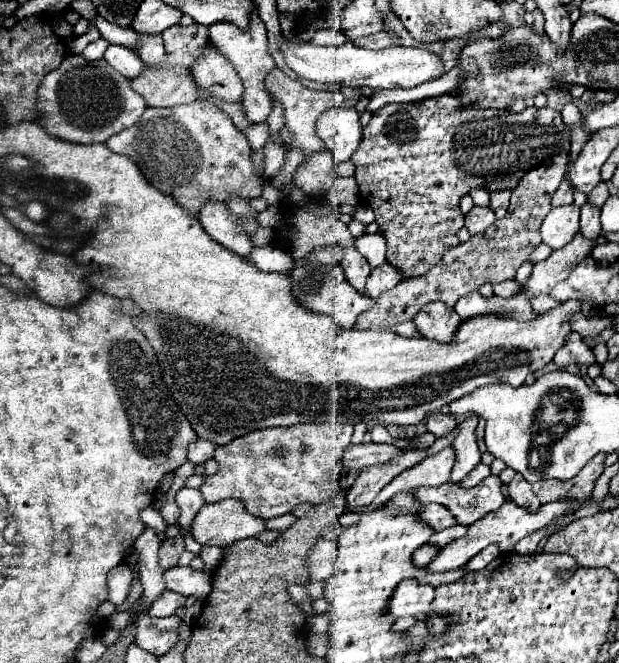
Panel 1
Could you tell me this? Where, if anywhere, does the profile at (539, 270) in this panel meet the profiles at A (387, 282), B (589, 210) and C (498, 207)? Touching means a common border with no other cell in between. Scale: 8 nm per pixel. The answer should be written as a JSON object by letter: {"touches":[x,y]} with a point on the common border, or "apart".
{"A":"apart","B":{"touches":[585,237]},"C":"apart"}

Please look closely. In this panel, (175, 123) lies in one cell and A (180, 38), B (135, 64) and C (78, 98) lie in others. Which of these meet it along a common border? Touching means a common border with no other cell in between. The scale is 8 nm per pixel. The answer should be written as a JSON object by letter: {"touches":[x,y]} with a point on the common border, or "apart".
{"A":{"touches":[173,106]},"B":"apart","C":{"touches":[129,127]}}

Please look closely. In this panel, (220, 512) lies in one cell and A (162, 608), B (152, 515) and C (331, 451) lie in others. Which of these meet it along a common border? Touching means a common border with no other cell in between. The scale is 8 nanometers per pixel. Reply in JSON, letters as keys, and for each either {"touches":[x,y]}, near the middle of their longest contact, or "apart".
{"A":"apart","B":"apart","C":{"touches":[239,500]}}

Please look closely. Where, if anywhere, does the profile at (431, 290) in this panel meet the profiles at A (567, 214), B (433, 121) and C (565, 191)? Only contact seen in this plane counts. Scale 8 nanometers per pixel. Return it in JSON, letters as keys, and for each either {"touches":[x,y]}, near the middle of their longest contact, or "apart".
{"A":{"touches":[541,225]},"B":{"touches":[434,264]},"C":{"touches":[554,192]}}

